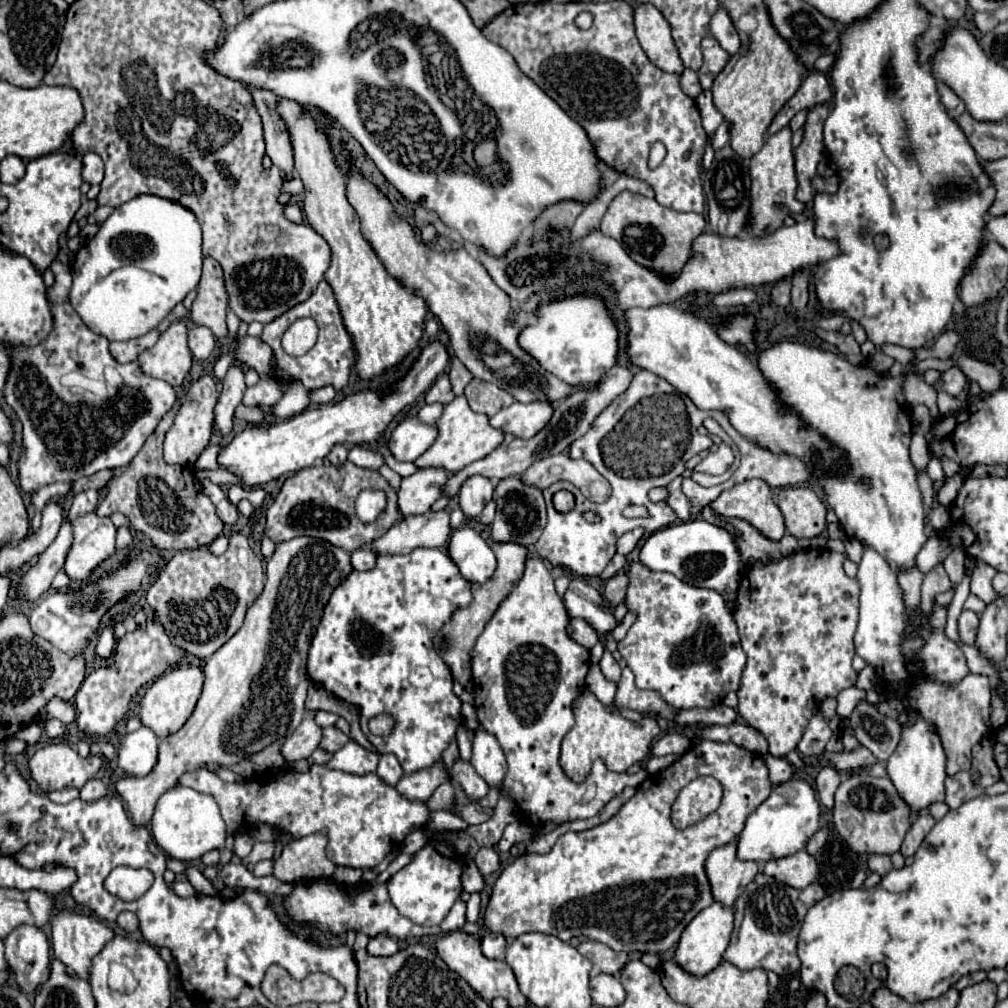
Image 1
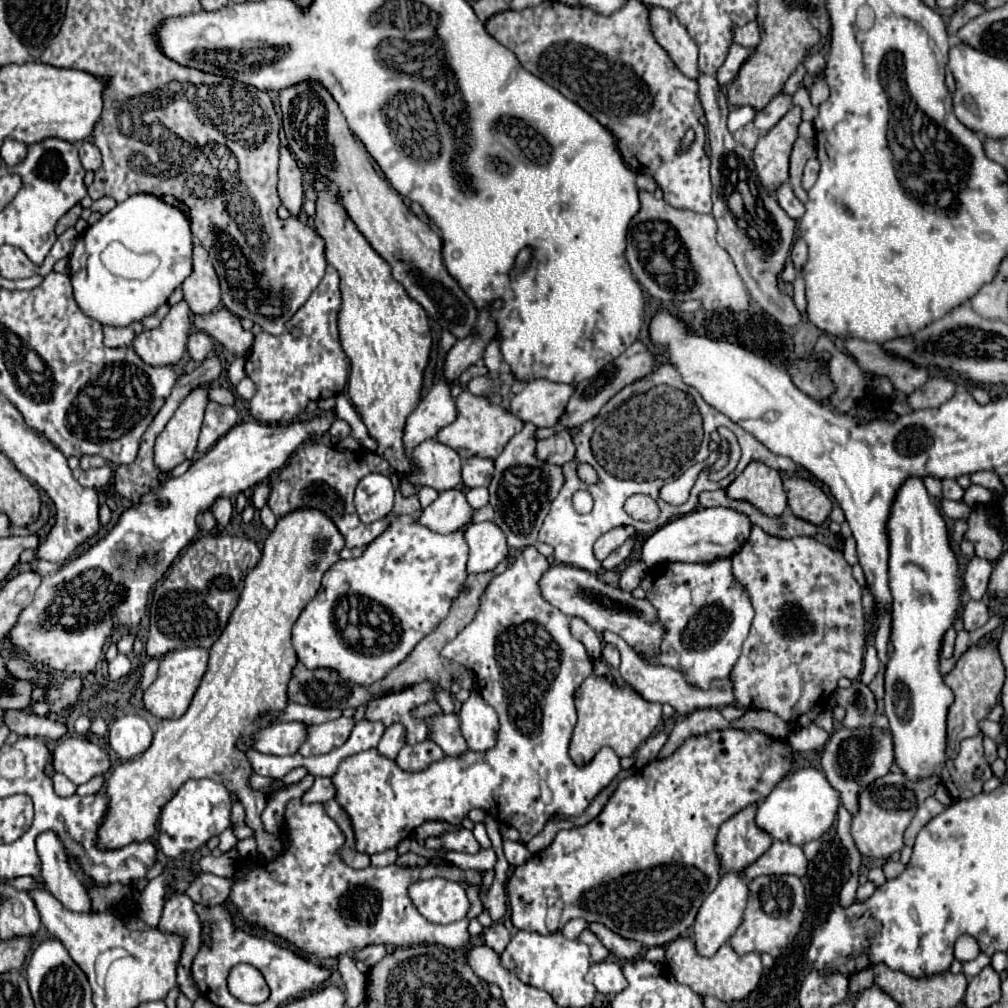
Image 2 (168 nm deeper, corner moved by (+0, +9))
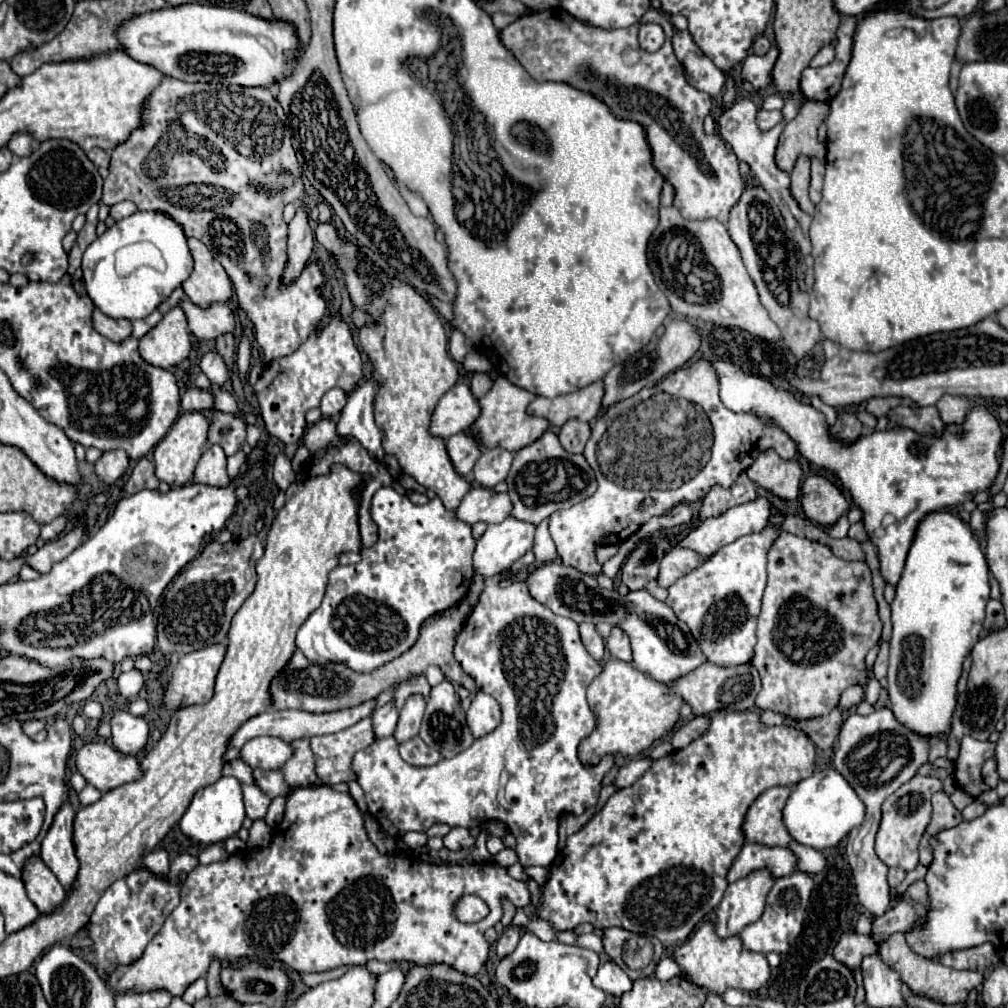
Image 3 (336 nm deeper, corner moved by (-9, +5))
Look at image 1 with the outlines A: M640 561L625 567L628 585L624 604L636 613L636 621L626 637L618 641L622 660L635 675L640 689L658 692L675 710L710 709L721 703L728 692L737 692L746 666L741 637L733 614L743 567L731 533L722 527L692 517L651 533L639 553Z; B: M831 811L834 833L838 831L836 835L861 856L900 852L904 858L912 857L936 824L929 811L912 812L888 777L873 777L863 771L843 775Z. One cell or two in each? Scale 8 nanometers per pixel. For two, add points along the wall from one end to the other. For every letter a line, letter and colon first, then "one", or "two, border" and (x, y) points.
A: two, border (640, 562), (653, 570), (669, 572), (687, 584), (713, 589), (732, 614)
B: two, border (917, 814), (904, 836), (899, 851)

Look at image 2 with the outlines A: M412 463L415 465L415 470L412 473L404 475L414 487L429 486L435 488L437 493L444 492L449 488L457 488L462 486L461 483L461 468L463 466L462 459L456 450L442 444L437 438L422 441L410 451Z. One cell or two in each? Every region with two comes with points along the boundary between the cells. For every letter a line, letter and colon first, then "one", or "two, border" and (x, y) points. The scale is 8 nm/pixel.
A: one

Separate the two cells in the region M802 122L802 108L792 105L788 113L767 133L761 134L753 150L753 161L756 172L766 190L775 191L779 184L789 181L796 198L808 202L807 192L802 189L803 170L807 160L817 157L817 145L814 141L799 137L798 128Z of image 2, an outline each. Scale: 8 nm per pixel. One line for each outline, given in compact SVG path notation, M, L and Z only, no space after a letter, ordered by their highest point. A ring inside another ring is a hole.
M792 105L788 113L758 139L753 150L753 161L766 190L773 192L777 185L789 181L789 158L799 137L801 122L802 108Z
M798 137L793 144L789 158L789 184L800 202L808 202L807 192L802 189L803 170L807 160L817 157L817 145L814 141Z

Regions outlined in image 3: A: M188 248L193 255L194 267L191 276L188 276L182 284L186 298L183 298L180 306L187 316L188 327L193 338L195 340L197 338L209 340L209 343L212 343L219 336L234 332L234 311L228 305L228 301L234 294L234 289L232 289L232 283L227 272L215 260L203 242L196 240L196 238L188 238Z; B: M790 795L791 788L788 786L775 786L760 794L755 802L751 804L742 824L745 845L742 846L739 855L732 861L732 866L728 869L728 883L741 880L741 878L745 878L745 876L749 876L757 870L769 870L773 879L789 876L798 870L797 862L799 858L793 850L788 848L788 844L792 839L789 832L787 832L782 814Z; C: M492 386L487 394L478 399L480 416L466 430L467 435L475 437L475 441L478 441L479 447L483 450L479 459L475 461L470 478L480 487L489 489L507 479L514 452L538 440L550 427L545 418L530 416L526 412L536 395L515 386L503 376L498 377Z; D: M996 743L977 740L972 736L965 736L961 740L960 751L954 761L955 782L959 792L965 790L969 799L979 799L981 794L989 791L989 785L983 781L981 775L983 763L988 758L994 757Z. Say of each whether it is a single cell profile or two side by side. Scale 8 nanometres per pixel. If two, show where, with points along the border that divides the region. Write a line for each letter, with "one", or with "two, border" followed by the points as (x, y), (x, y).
A: two, border (186, 297), (202, 308), (210, 303), (227, 303)
B: two, border (745, 843), (758, 843), (768, 847), (787, 847)
C: two, border (483, 450), (499, 446), (513, 453)
D: one

